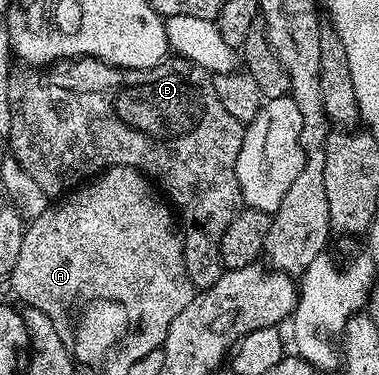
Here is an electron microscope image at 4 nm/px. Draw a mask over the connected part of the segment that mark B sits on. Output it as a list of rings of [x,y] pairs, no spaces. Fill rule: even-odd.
[[[80,57],[55,63],[41,75],[34,77],[34,81],[26,81],[26,85],[22,85],[22,159],[17,163],[33,184],[35,181],[44,192],[58,193],[57,195],[65,194],[91,180],[103,169],[109,169],[111,165],[127,165],[133,169],[139,169],[165,194],[169,204],[176,210],[177,216],[180,218],[186,274],[195,290],[201,291],[212,287],[212,283],[216,283],[220,279],[220,275],[224,271],[220,259],[220,239],[224,239],[224,231],[228,231],[228,223],[232,223],[232,219],[236,219],[239,209],[243,208],[240,183],[236,179],[236,159],[240,155],[243,132],[243,122],[232,119],[232,115],[228,115],[228,111],[224,111],[220,99],[216,99],[211,74],[190,61],[167,59],[151,69],[117,69],[114,65],[106,65],[92,57]]]

